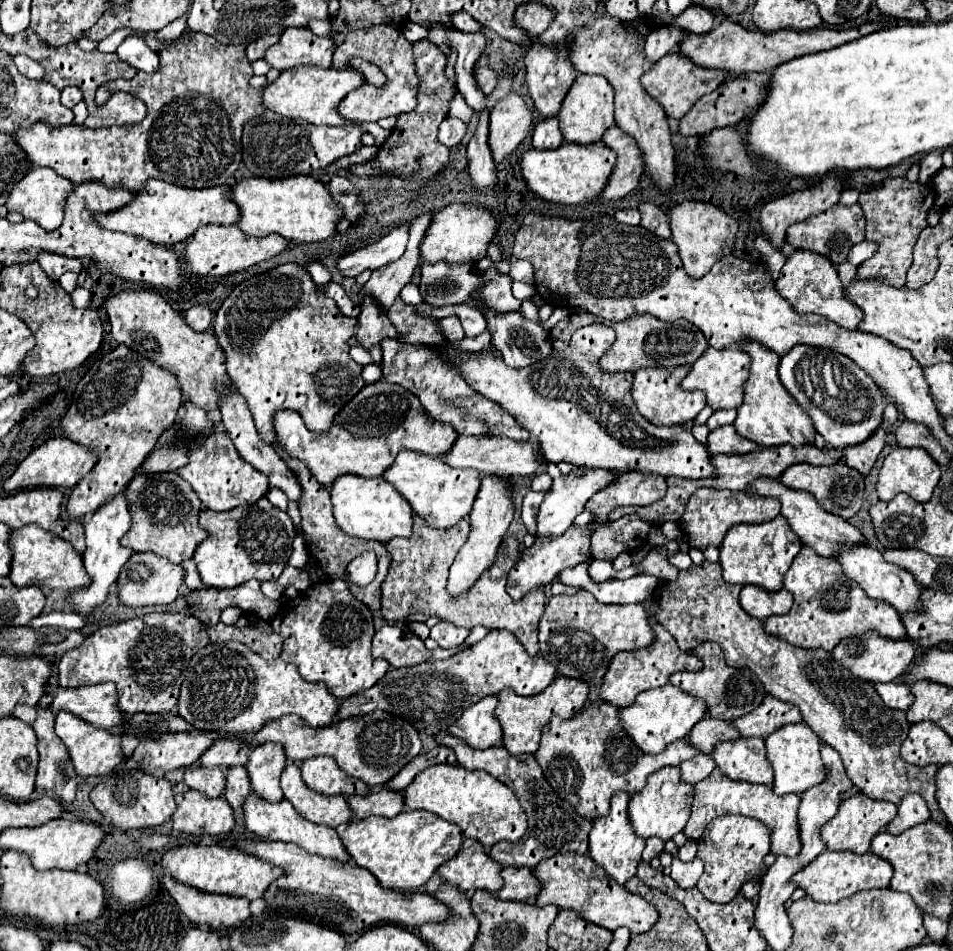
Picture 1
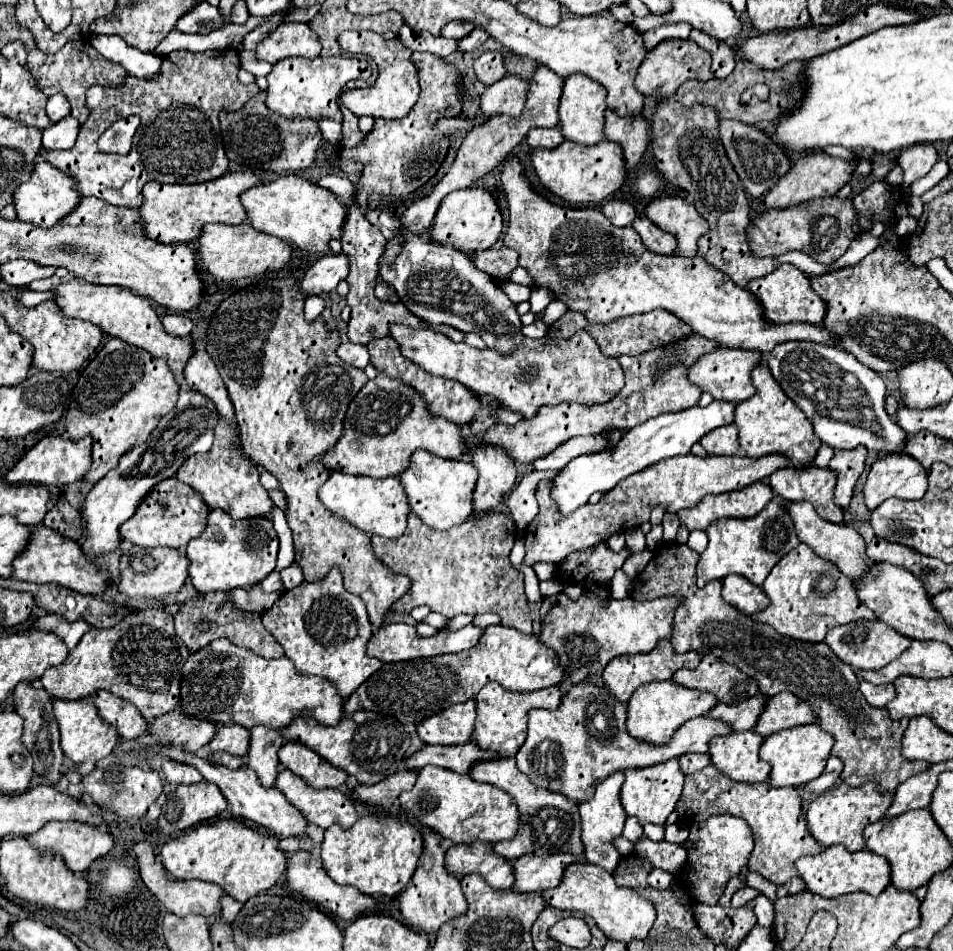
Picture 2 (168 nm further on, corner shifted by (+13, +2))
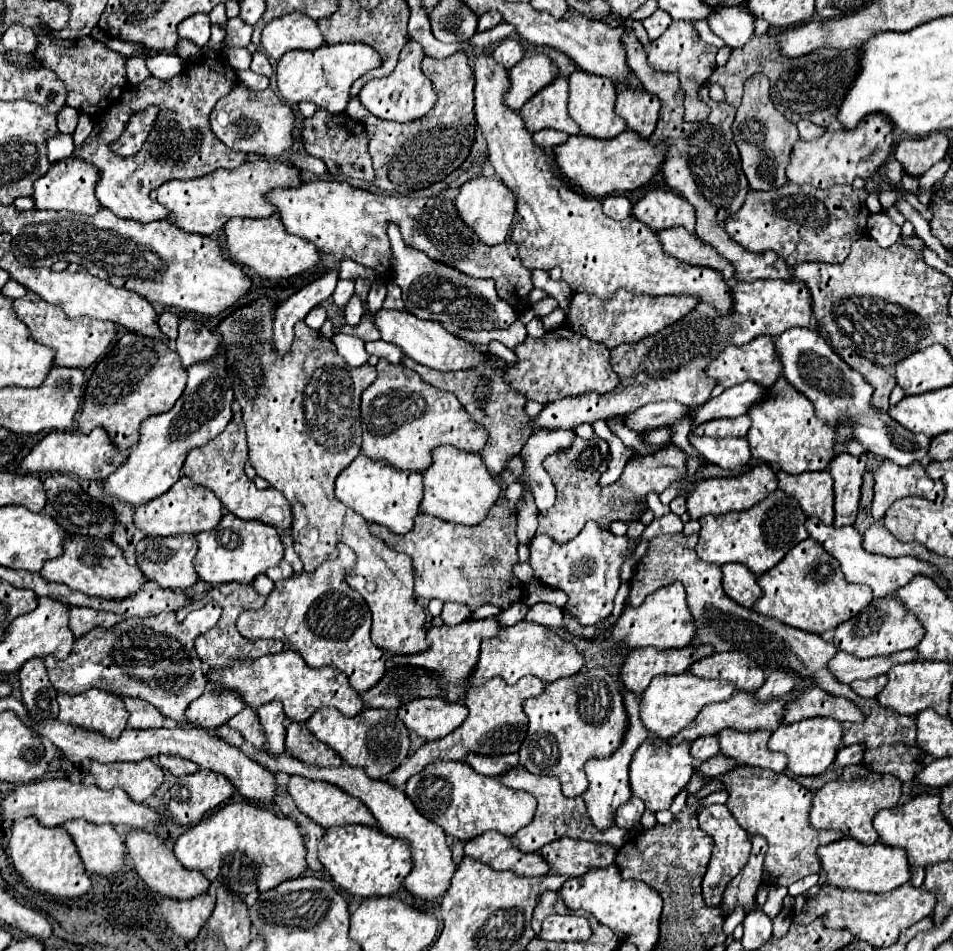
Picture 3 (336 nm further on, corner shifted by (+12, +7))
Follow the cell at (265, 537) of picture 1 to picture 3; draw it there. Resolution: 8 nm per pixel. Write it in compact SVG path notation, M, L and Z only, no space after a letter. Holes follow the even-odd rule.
M227 514L221 518L217 528L199 532L197 536L199 542L199 552L195 556L195 570L201 580L209 584L223 584L223 582L243 582L251 584L255 576L265 574L267 568L277 566L283 560L283 544L279 538L279 532L261 522L247 522L247 520L237 520L237 516ZM229 532L227 544L221 542L223 534Z

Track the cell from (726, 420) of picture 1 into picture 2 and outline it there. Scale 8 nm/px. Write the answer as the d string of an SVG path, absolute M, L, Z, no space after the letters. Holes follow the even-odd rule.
M712 401L708 407L692 407L684 409L678 413L666 413L658 415L654 419L648 419L646 423L630 429L624 433L622 441L602 453L592 453L592 455L580 455L572 459L556 477L550 479L552 489L550 497L556 501L560 517L568 517L574 509L586 505L588 497L596 491L608 493L612 487L616 487L622 479L666 459L666 457L676 457L676 455L688 455L690 447L700 441L702 435L708 431L730 425L734 421L734 403L728 401Z

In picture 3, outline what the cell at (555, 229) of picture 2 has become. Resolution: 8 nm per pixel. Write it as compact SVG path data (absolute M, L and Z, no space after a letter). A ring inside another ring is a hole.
M479 54L473 62L475 72L475 118L477 126L487 138L489 144L489 162L493 164L497 176L503 180L505 186L509 186L517 194L517 220L511 232L511 240L517 244L517 254L523 266L529 270L543 268L551 270L555 266L561 266L563 280L571 286L573 292L587 292L599 298L611 298L619 288L625 288L635 294L693 294L699 296L699 300L709 302L717 308L717 312L727 314L733 306L731 294L727 290L727 282L719 276L715 270L699 268L685 264L677 258L671 258L661 250L661 242L657 238L657 232L649 230L645 224L641 224L637 218L625 218L621 222L611 220L603 214L601 202L597 198L585 196L575 192L561 176L553 170L549 164L547 154L533 144L533 134L525 128L523 118L519 112L505 106L505 94L509 92L509 70L495 62L489 54Z

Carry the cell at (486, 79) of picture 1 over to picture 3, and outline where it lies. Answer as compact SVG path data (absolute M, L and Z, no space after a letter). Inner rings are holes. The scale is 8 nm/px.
M505 38L499 42L499 46L493 50L493 58L503 64L505 68L513 68L521 58L523 58L523 46L519 40L513 38Z

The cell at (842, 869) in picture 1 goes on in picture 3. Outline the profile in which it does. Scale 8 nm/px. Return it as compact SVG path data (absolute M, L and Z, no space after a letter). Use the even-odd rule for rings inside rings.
M845 836L833 844L821 846L817 854L823 862L823 874L829 886L865 892L891 892L909 882L911 878L909 860L905 858L905 850L901 850L901 846L885 846L881 842L857 844L857 840Z

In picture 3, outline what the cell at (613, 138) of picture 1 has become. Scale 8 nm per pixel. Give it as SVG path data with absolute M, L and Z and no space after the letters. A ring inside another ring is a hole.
M627 86L617 96L615 112L627 122L629 130L635 130L641 138L649 138L659 118L659 98L647 90Z

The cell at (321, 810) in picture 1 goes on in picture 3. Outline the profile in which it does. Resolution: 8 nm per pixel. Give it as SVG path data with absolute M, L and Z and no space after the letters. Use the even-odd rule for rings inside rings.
M291 776L289 780L289 794L295 800L297 808L307 814L313 822L317 822L323 828L331 828L331 826L345 826L345 824L365 824L365 826L377 826L377 820L373 818L373 814L365 808L365 804L359 798L353 798L349 794L345 794L341 788L327 784L327 782L315 782L315 780L307 780L303 776Z

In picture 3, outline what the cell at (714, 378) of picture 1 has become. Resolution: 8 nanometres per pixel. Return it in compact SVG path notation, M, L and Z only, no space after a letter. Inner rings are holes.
M761 336L755 338L753 342L745 344L745 346L729 346L725 348L709 366L707 366L707 374L711 378L715 378L719 384L723 384L725 388L741 384L741 382L757 382L761 386L773 386L777 382L777 378L781 376L781 362L777 362L777 352L775 352L775 342L769 336Z

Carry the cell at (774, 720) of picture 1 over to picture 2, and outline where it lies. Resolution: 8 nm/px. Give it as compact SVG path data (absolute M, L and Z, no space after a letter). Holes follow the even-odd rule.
M780 693L768 699L768 705L764 705L764 711L760 713L754 731L760 733L762 737L768 737L782 729L808 723L814 723L812 709L796 695Z

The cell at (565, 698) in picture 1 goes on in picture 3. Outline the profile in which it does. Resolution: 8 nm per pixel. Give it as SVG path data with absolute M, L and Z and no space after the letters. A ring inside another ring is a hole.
M523 676L515 686L509 686L503 678L491 678L481 686L471 686L465 696L465 706L469 710L467 720L447 734L445 738L425 742L405 764L389 774L389 784L403 786L411 776L419 774L427 764L437 758L445 760L463 760L467 754L485 754L485 756L499 756L499 754L513 754L519 750L525 734L527 734L528 718L521 712L521 702L531 696L539 696L543 690L543 682L535 676Z

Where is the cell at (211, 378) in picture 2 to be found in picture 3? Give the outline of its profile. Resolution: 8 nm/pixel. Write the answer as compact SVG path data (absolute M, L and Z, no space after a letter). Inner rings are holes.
M193 314L179 316L179 336L177 336L177 354L185 368L195 362L209 360L217 354L217 336Z

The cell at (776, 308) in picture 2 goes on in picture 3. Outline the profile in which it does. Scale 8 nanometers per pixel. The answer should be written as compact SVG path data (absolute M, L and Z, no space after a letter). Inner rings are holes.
M757 280L757 282L729 282L729 290L733 294L733 310L729 314L717 314L713 306L707 302L699 302L689 314L685 314L681 320L677 320L671 326L665 326L661 332L651 334L635 344L621 344L611 350L611 368L619 376L619 386L611 390L609 394L597 394L597 392L585 392L575 398L561 398L555 402L545 404L541 414L533 418L533 426L543 428L565 428L571 430L583 422L593 424L595 420L609 420L615 416L625 416L649 402L659 400L677 400L681 404L703 404L711 398L711 390L715 388L715 380L705 374L705 366L717 358L727 346L741 346L751 342L753 338L761 334L779 336L781 332L793 328L793 326L809 326L811 324L811 294L807 286L799 280L785 282L785 280Z

